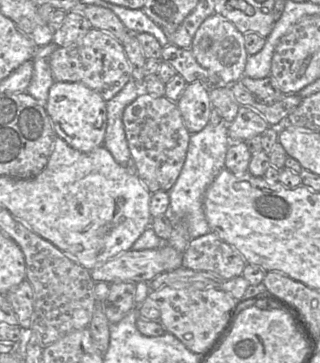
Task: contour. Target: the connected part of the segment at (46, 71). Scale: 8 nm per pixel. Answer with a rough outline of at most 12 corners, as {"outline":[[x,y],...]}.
{"outline":[[50,42],[36,48],[33,74],[26,92],[44,108],[55,82]]}

